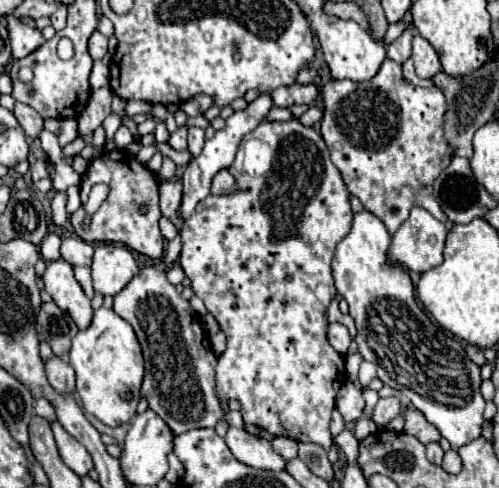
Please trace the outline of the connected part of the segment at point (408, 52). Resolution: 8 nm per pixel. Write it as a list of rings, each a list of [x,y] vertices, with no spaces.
[[[412,28],[404,30],[404,34],[388,46],[388,58],[398,64],[404,64],[412,56],[412,36]]]

